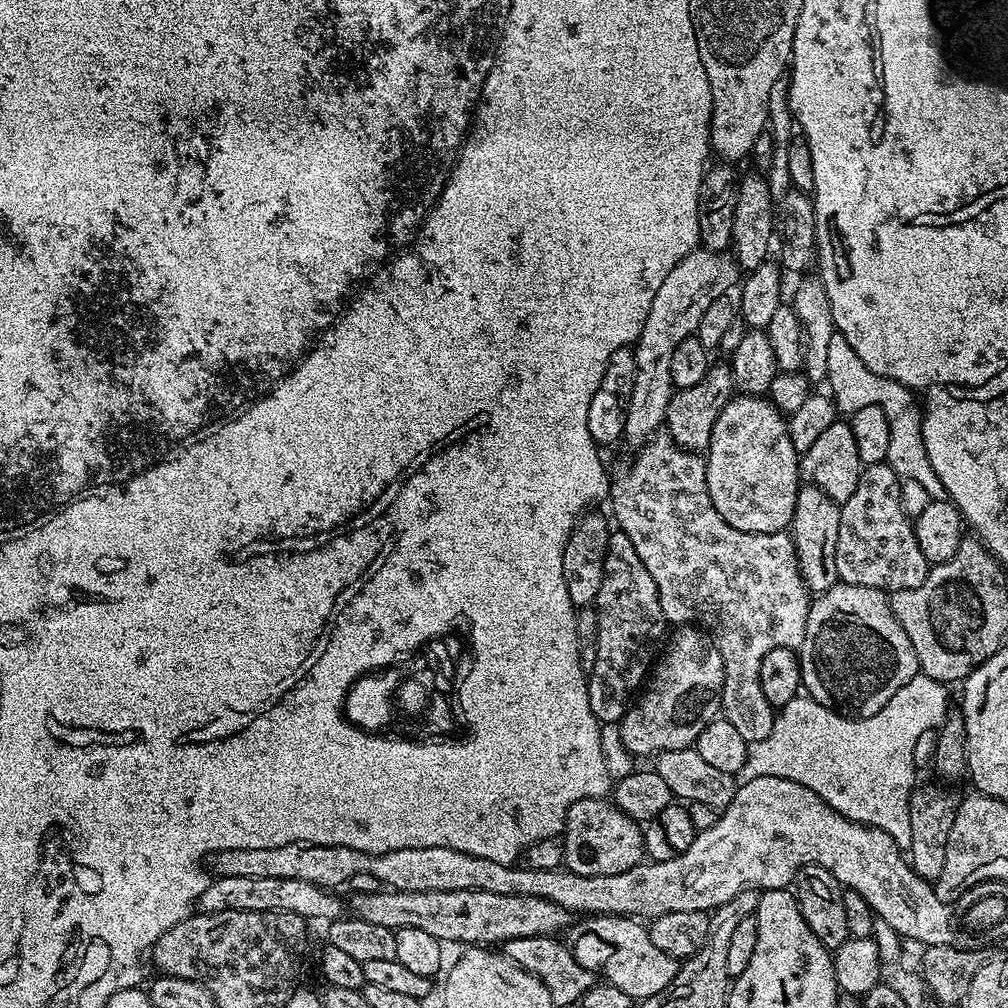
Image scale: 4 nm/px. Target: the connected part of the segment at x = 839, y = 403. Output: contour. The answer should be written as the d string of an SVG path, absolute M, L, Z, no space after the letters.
M839 334L830 338L826 366L828 367L826 384L832 387L830 395L835 400L837 409L855 410L862 406L878 406L886 414L886 422L890 422L890 448L887 463L891 464L897 477L920 482L929 492L931 499L945 499L946 493L942 482L938 474L934 474L930 466L930 458L926 458L924 439L920 433L922 408L913 389L906 387L905 384L899 384L888 376L879 376L871 372L858 358L858 354L854 354L846 338Z

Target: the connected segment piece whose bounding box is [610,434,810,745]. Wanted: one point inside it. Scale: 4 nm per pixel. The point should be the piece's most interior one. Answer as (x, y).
(707, 573)

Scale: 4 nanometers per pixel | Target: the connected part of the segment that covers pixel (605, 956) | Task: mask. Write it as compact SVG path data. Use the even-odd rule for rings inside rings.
M592 914L581 920L584 921L576 929L571 929L570 947L582 966L593 970L600 967L607 983L618 986L618 990L626 990L636 1002L650 998L672 984L678 971L677 957L658 950L648 936L648 928L640 925L643 923L639 919Z

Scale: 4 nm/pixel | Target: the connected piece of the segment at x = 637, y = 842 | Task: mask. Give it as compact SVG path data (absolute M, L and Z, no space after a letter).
M586 798L574 802L564 819L562 839L563 867L579 876L622 874L641 864L646 856L643 827L608 798Z

